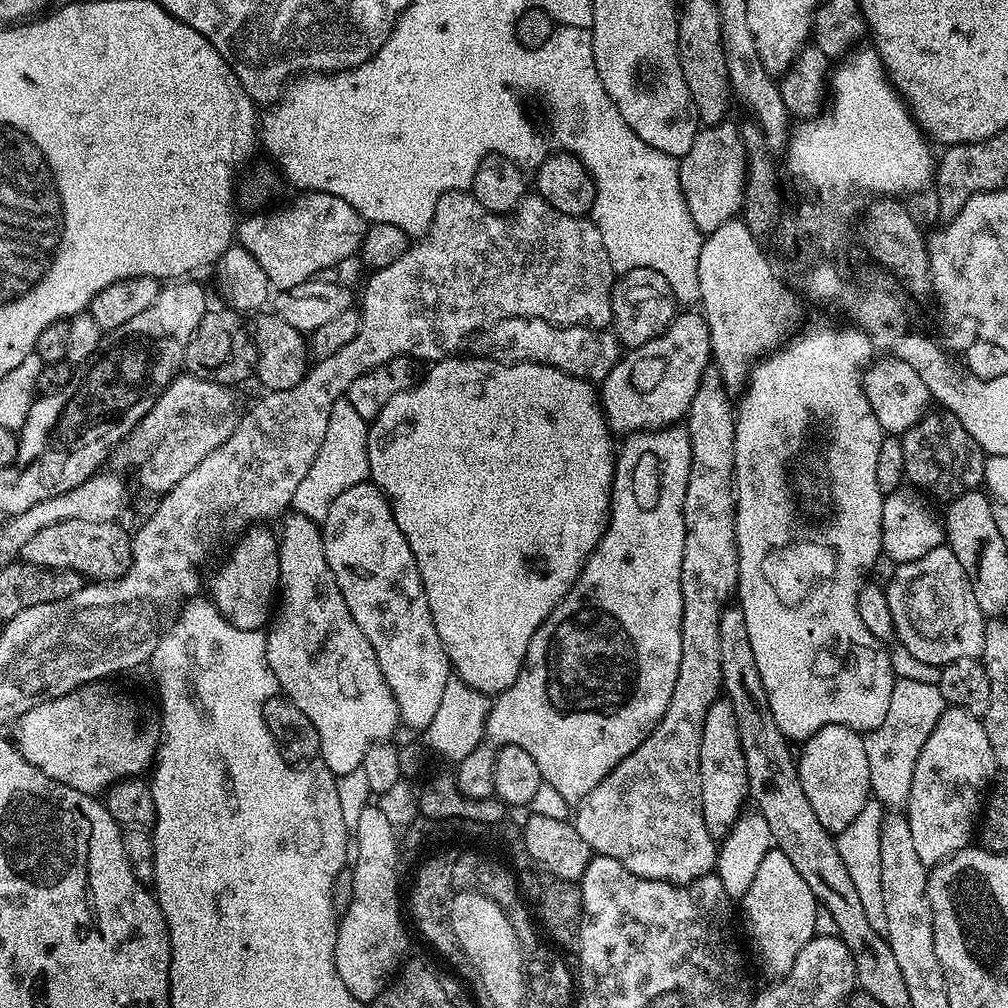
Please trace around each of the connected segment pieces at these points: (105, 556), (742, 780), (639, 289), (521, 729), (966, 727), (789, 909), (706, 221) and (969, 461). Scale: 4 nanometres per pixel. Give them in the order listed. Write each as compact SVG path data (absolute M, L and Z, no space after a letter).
M59 520L54 526L46 526L46 530L38 530L26 542L22 560L43 568L69 568L92 582L119 580L132 565L132 536L120 522Z
M726 698L714 701L706 712L706 722L702 726L700 773L706 830L710 830L713 838L724 838L745 811L744 800L749 799L746 758L738 734L738 718L734 718L734 706Z
M640 267L623 273L614 283L611 294L611 329L628 350L644 345L668 328L678 310L668 280L654 269Z
M663 426L651 430L641 430L627 437L624 449L619 449L614 460L612 478L612 510L608 517L608 529L598 546L588 555L588 561L580 571L579 578L566 595L564 601L544 620L544 625L530 638L530 646L526 650L526 658L518 678L514 678L514 686L499 693L492 700L492 709L488 711L488 721L484 727L484 739L480 745L465 759L455 765L454 779L464 796L484 800L494 793L494 762L500 749L510 746L522 746L534 762L538 762L538 770L543 783L554 786L562 798L570 802L579 802L588 796L618 766L622 758L626 758L662 722L666 714L666 706L670 706L670 694L674 694L674 682L678 682L678 666L682 666L682 550L684 549L684 503L686 502L686 486L690 478L692 465L692 446L687 427Z
M948 706L938 718L934 730L930 734L914 763L913 781L906 801L906 815L910 822L910 834L917 847L918 858L922 858L924 867L931 870L941 864L948 856L958 850L969 847L973 843L978 821L986 797L997 775L996 749L986 734L981 717L973 716L965 708Z
M773 846L766 854L766 858L762 858L758 871L754 873L754 878L750 882L750 890L746 890L742 898L742 904L744 904L744 924L748 927L748 936L752 939L752 944L756 947L761 962L770 971L780 972L776 974L788 973L794 966L794 958L798 958L802 946L806 946L806 942L810 942L812 937L817 935L816 908L818 912L818 901L816 895L810 890L810 886L806 886L802 874L794 870L794 862L790 862L790 858L786 858L786 854L782 854L780 848Z
M725 122L701 127L694 138L694 146L690 146L679 163L681 188L701 233L713 232L727 220L737 219L744 207L745 172L748 168L741 129L737 125Z
M945 410L929 411L909 432L903 433L902 439L904 441L904 475L907 483L923 490L929 497L941 496L944 502L951 502L957 496L977 491L984 484L986 455L954 414Z

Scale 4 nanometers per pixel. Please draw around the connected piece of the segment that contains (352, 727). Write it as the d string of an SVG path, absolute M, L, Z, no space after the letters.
M297 511L285 515L283 520L284 525L278 528L278 607L266 632L268 669L274 674L279 691L294 706L298 706L298 710L302 710L310 722L314 722L320 743L319 759L331 775L339 777L361 767L368 748L387 741L390 737L388 735L396 727L401 727L400 711L390 686L386 686L386 678L382 674L382 666L378 666L374 646L370 646L358 622L354 622L350 606L346 606L346 598L342 598L342 590L338 590L334 570L330 570L330 562L326 562L321 525Z

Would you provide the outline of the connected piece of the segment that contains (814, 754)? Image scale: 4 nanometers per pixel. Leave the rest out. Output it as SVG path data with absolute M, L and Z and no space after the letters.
M827 724L818 730L814 735L805 739L802 752L798 754L797 768L799 770L799 781L806 793L806 798L814 809L814 814L822 826L826 826L828 832L833 834L841 832L858 816L864 807L867 807L867 798L870 798L870 770L864 736L855 728L850 728L844 724Z

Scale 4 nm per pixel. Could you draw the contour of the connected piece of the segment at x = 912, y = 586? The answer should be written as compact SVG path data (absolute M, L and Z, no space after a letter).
M947 546L930 550L914 562L906 562L895 569L892 581L886 584L890 614L893 616L895 639L908 648L909 654L921 662L945 665L960 659L975 660L984 651L984 626L986 617L980 613L974 598L972 579L966 574L962 562Z

